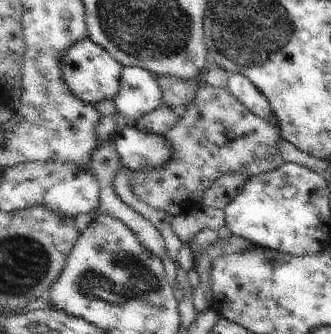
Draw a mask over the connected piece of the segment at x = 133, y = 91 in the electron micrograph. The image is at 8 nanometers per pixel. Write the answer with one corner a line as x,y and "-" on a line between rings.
126,67
120,93
114,100
124,122
135,123
144,116
155,112
163,105
164,99
165,91
162,89
160,77
141,67

